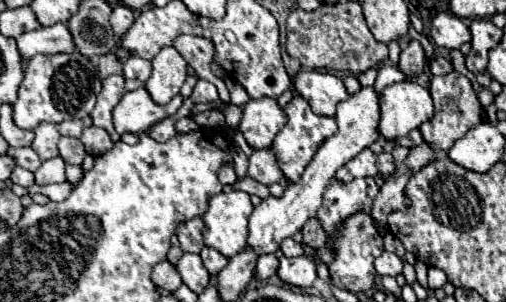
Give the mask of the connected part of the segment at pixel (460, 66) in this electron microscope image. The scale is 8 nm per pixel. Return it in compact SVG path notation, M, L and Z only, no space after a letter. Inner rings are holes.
M452 49L450 51L450 59L454 67L454 70L459 72L460 74L465 75L471 81L473 88L476 94L478 95L480 85L477 82L474 74L472 72L469 72L469 70L467 70L466 65L465 65L465 56L460 52L460 50Z

